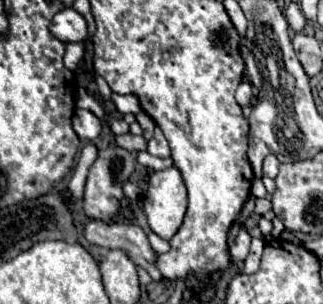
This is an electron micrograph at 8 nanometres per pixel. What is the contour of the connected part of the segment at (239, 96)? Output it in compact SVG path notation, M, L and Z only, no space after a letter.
M241 81L241 85L237 87L237 93L235 93L237 103L239 103L241 107L245 107L245 105L249 105L249 103L251 103L251 97L253 97L253 93L251 93L251 83Z

